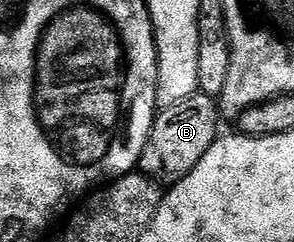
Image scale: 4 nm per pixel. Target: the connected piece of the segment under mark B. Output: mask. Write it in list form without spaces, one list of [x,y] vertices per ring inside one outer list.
[[[201,92],[184,99],[182,103],[167,105],[157,113],[152,124],[151,134],[139,162],[141,171],[157,183],[166,186],[176,184],[192,172],[219,137],[218,118],[220,119],[220,111],[217,101]]]

